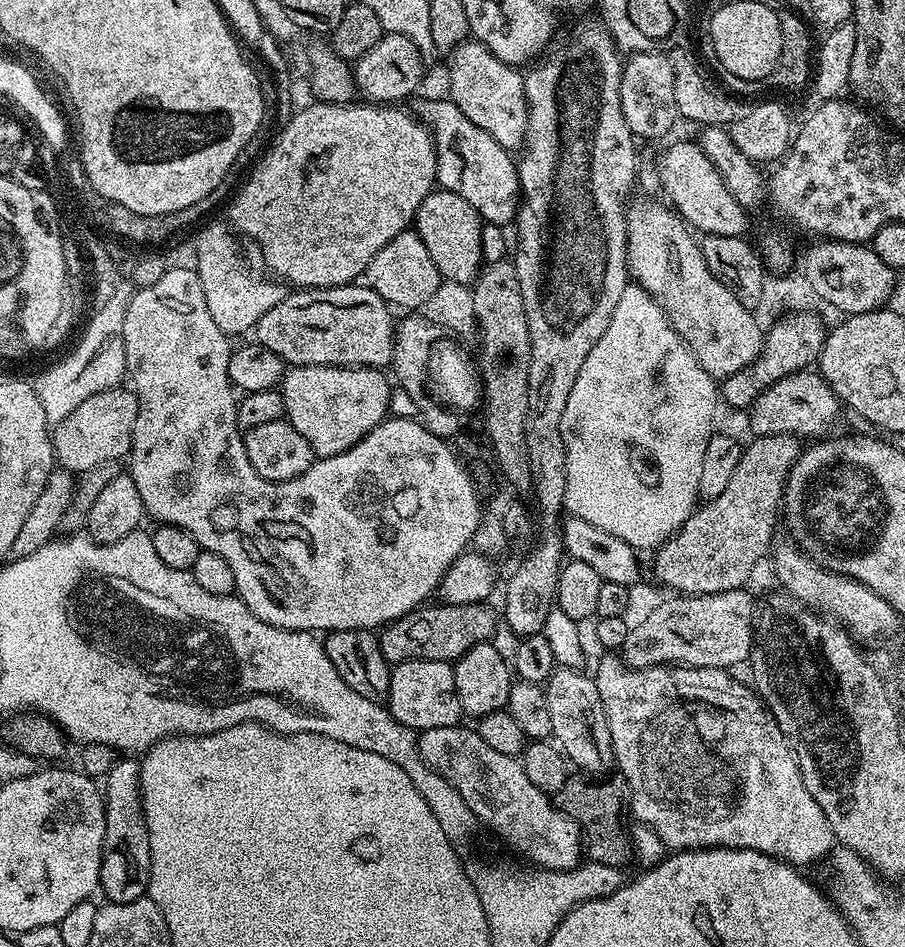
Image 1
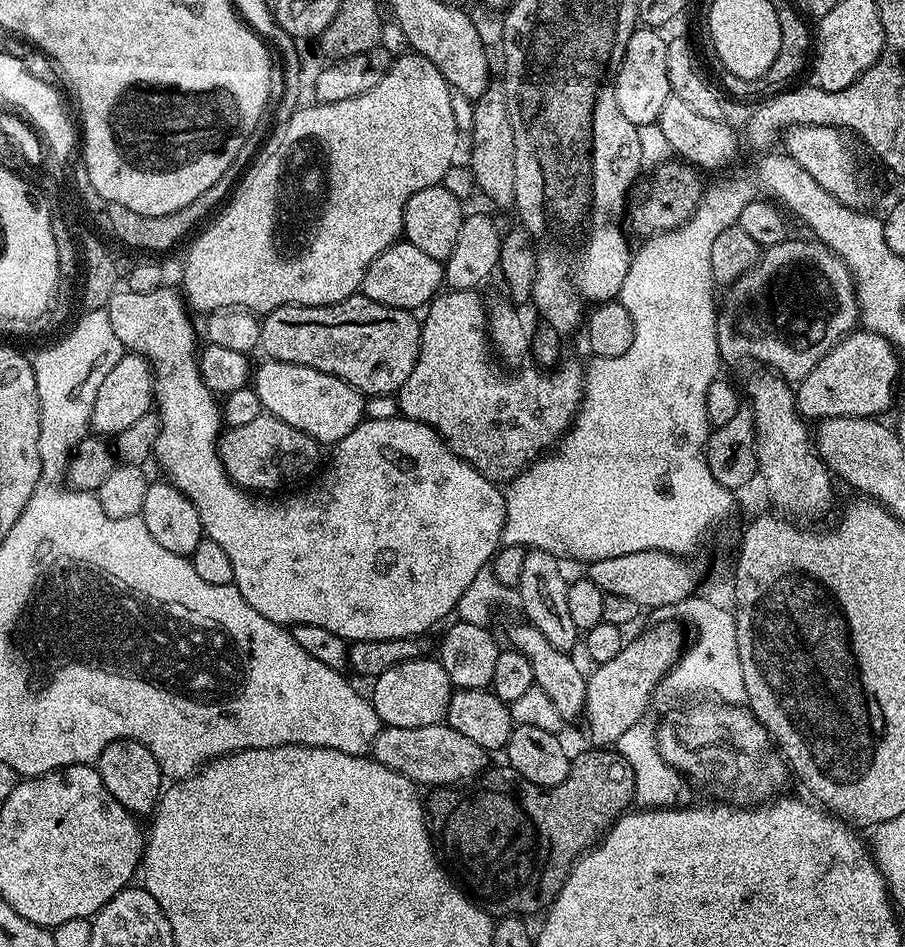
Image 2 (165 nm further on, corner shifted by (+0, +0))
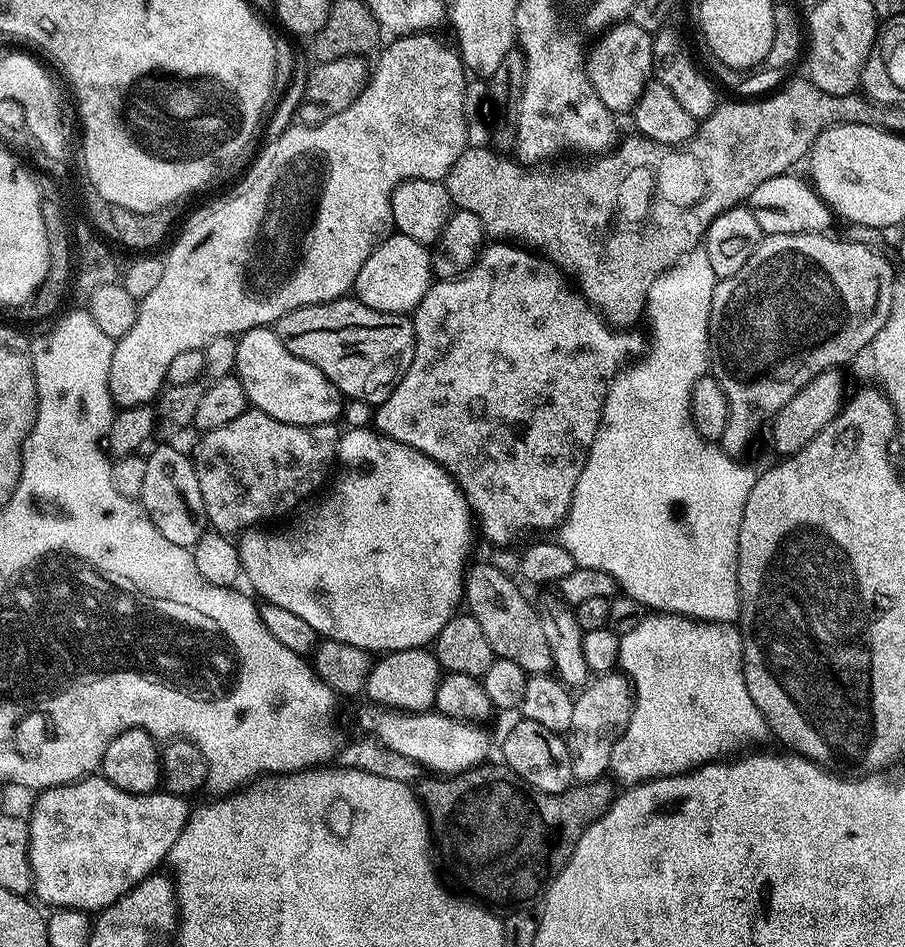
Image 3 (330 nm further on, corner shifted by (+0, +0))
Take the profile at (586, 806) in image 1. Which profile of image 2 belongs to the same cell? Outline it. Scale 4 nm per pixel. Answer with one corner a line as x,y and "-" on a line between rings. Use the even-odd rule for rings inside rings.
615,750
592,751
596,752
580,752
577,756
575,753
575,755
571,757
572,769
569,770
568,777
553,788
538,786
534,782
522,778
517,772
507,766
501,766
501,768
488,766
476,777
474,782
469,782
463,786
440,786
433,791
436,793
434,793
429,800
427,797
426,819
433,845
438,846
443,859
446,861
447,867
450,869
451,875
463,885
469,897
475,898
478,901
480,907
483,908
489,916
493,918
502,916
528,918
531,912
541,911
540,913
543,913
545,909
556,901
556,896
562,890
562,886
568,881
568,876
572,873
572,867
575,866
577,860
593,846
599,844
604,838
604,833
607,832
625,812
633,807
636,791
634,790
634,770
630,766
630,762
626,762
626,758
622,758
622,754

